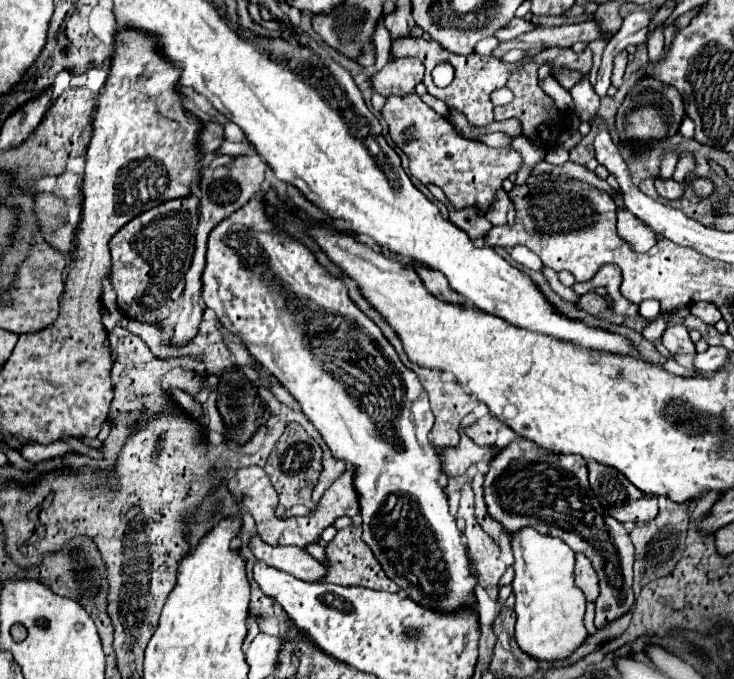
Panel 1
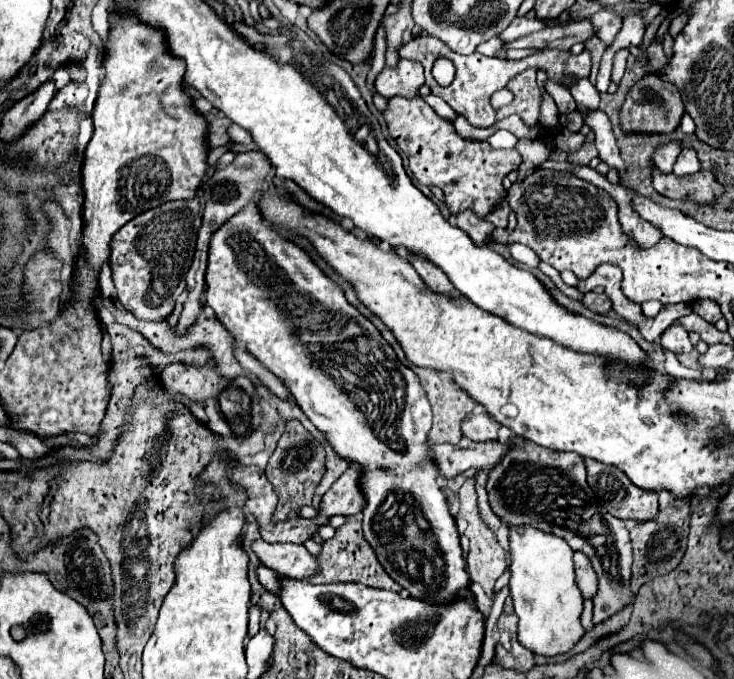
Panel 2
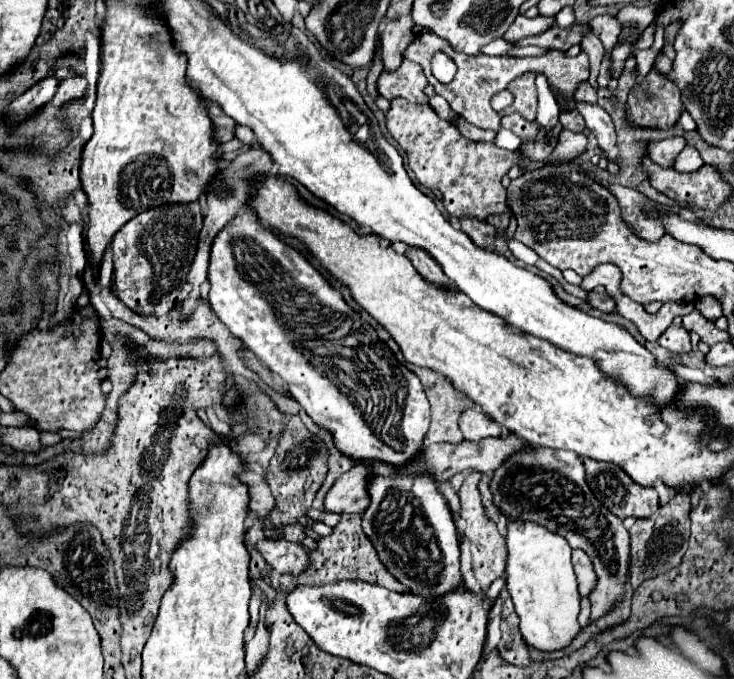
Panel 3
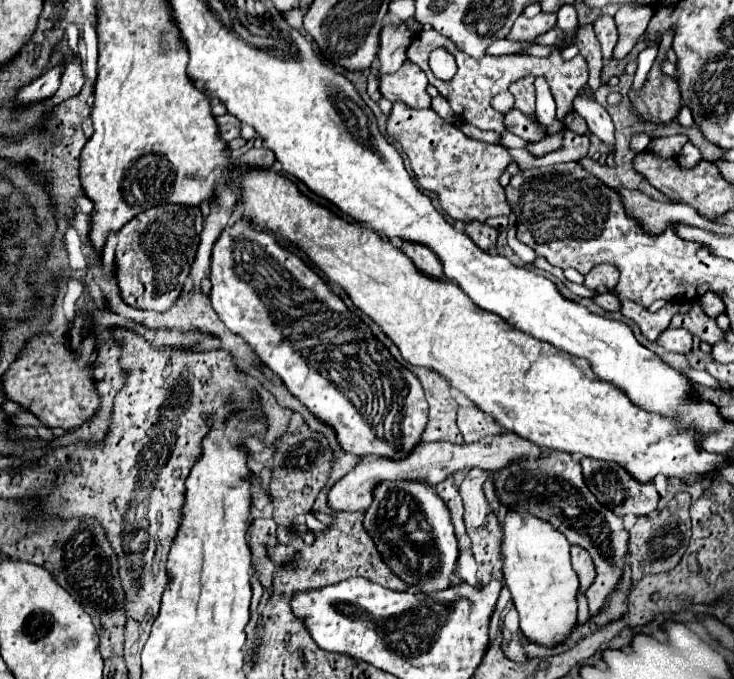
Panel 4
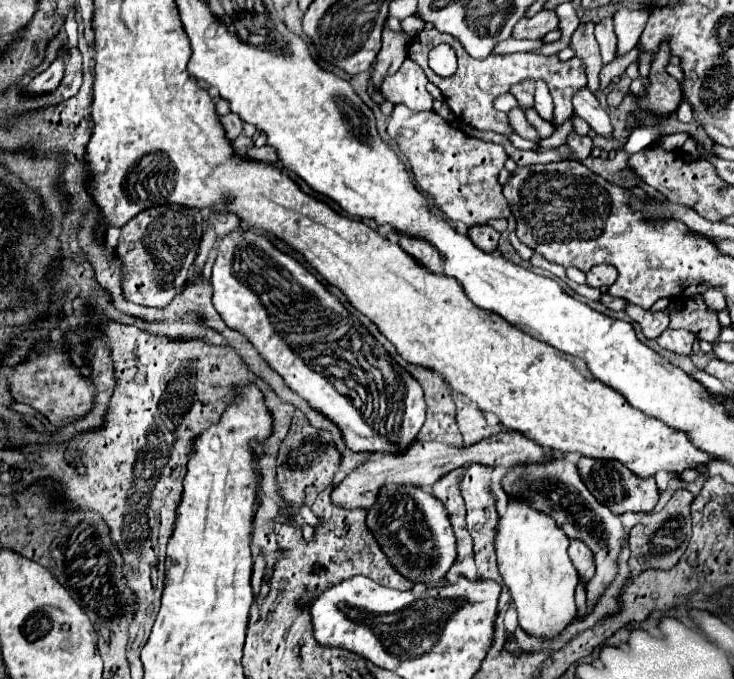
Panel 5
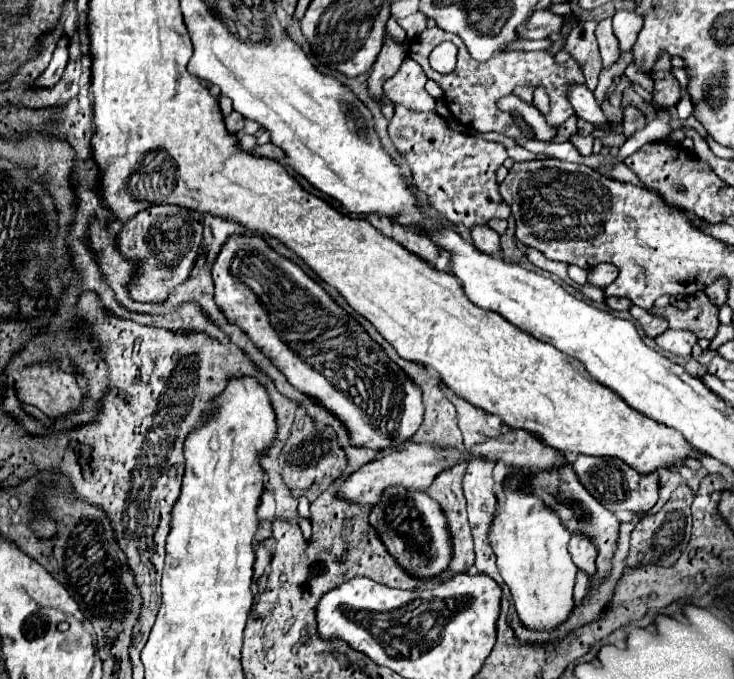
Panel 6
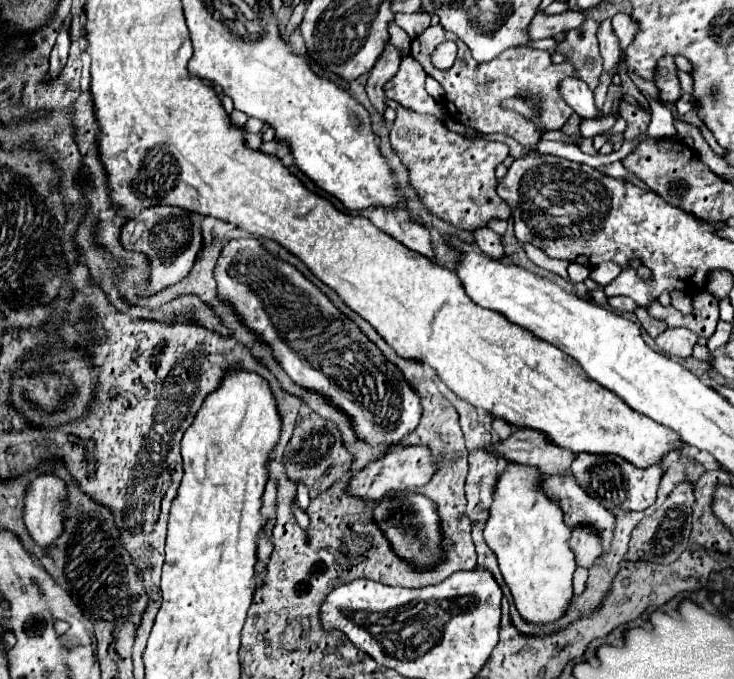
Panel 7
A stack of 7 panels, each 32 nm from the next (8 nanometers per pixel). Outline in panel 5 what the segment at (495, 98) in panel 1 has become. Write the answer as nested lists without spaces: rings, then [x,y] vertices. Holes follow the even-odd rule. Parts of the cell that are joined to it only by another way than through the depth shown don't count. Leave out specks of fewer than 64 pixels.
[[[510,92],[500,94],[500,96],[494,100],[494,108],[500,110],[500,112],[510,112],[514,106],[516,106],[516,98],[514,98]]]

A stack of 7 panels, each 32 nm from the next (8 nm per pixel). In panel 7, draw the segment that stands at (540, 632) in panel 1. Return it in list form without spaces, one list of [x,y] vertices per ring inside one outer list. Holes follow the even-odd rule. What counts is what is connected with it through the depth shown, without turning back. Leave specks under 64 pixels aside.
[[[506,464],[504,476],[500,476],[500,480],[496,482],[492,512],[484,528],[484,540],[498,556],[498,568],[502,572],[506,586],[512,592],[514,604],[520,616],[530,624],[552,624],[566,614],[572,600],[572,576],[576,570],[576,562],[572,560],[572,550],[568,548],[572,530],[564,524],[558,504],[554,500],[548,500],[540,490],[542,476],[544,474],[538,468]]]

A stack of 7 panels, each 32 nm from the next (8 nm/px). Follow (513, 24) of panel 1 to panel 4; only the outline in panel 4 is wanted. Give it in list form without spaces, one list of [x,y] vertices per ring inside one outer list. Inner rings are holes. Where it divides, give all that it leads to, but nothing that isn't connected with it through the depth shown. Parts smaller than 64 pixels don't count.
[[[538,14],[534,18],[526,18],[526,16],[520,16],[512,30],[508,32],[508,40],[532,40],[548,30],[552,30],[556,26],[556,16],[554,14]]]

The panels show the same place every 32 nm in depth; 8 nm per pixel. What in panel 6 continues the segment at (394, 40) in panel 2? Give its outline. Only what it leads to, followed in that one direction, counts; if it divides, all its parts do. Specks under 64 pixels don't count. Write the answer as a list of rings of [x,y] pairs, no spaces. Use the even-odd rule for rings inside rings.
[[[388,32],[384,36],[384,46],[378,54],[378,60],[372,66],[370,78],[368,78],[368,92],[376,100],[382,96],[382,84],[392,74],[398,72],[400,64],[406,58],[406,42],[396,42]]]

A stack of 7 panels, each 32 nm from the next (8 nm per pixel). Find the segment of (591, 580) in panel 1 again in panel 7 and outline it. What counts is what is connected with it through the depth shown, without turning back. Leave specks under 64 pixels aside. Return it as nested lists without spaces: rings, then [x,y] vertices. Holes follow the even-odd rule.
[[[574,528],[570,550],[574,552],[576,564],[590,570],[600,556],[600,538],[596,536],[596,532],[592,532],[592,528]]]

